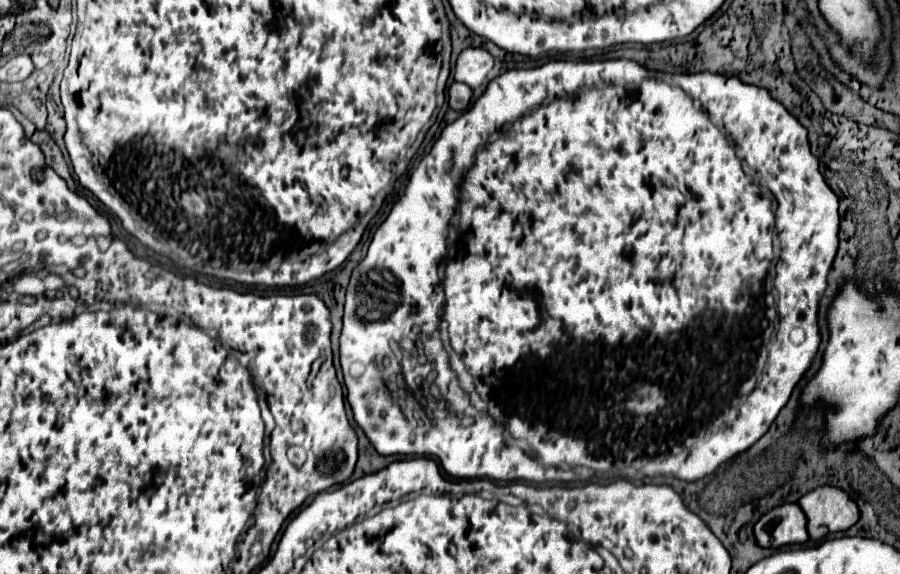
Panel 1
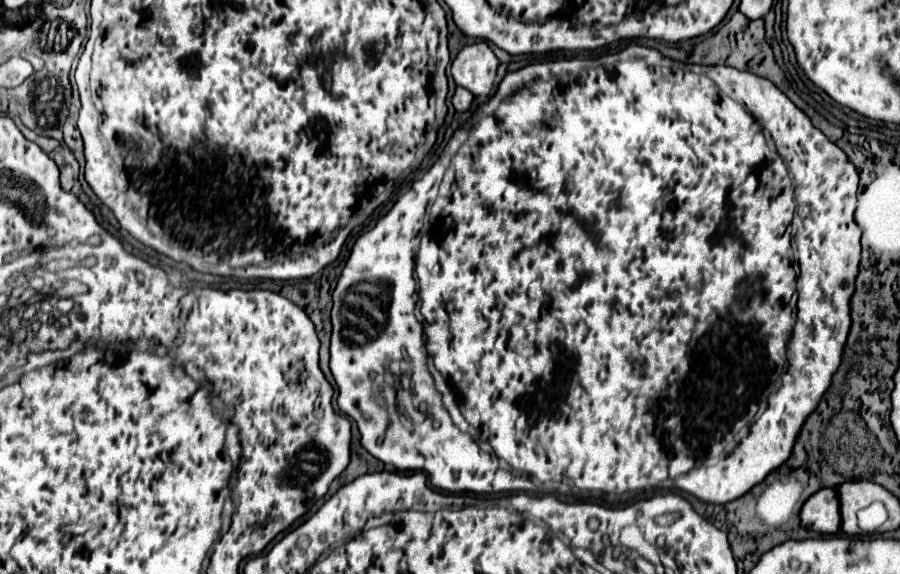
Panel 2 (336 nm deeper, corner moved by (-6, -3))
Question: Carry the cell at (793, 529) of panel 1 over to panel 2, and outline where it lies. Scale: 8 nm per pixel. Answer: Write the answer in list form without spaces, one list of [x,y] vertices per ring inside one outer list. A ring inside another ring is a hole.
[[[820,489],[802,507],[802,525],[818,533],[834,535],[840,531],[840,499],[836,489]]]

